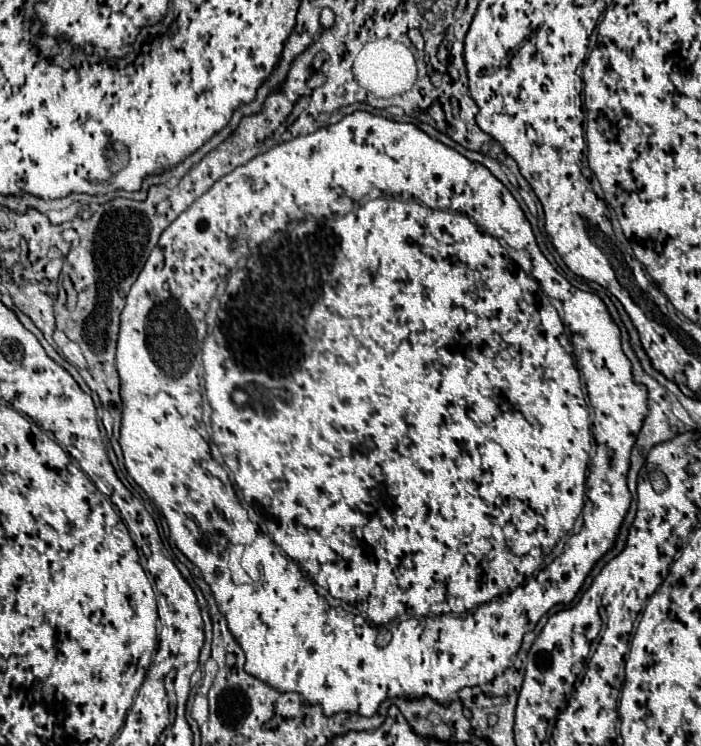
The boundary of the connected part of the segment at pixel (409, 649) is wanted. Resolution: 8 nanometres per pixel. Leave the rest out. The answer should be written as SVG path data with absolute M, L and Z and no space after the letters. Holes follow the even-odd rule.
M354 112L354 114L348 114L348 116L344 116L338 124L320 128L320 130L316 130L316 132L312 132L312 134L306 134L306 136L296 136L294 140L282 142L282 144L270 148L268 152L264 152L264 154L252 158L248 164L238 166L234 172L230 172L230 174L226 174L224 178L220 178L206 194L202 194L186 212L182 212L182 214L162 232L162 236L160 236L156 248L154 248L152 254L148 256L148 260L146 260L146 264L144 264L144 268L142 268L138 280L132 284L132 288L130 288L130 292L128 292L128 296L126 296L126 306L124 306L124 310L122 310L122 320L120 320L120 336L118 336L117 340L116 367L120 378L122 406L124 406L124 410L122 410L122 430L120 430L119 438L120 448L122 448L122 454L124 454L124 466L126 466L128 474L136 480L136 484L138 484L138 486L154 500L154 504L162 510L162 514L164 514L164 518L166 518L166 522L168 522L168 528L172 528L172 540L176 542L178 550L180 550L194 566L200 568L200 572L202 572L206 584L210 586L210 590L212 590L212 594L214 594L214 598L216 598L218 610L224 614L224 618L226 618L226 622L228 622L228 628L230 628L232 636L236 638L236 642L240 644L240 648L242 648L244 654L246 654L246 672L252 674L252 676L256 676L258 680L266 682L268 686L276 688L278 692L298 692L298 694L304 698L306 704L318 704L318 706L322 706L322 710L324 710L326 716L332 716L332 714L338 714L338 712L350 712L350 714L360 714L360 716L368 716L368 718L370 718L370 716L374 716L374 714L378 712L378 706L380 706L386 698L416 700L416 698L428 696L428 698L432 698L434 702L438 702L438 704L442 704L442 706L448 706L448 704L452 704L452 702L458 700L458 692L460 692L464 686L480 686L480 684L486 684L486 682L494 680L496 676L500 676L506 668L510 668L512 656L520 650L520 644L522 644L524 634L526 634L528 630L534 630L534 626L538 624L538 620L540 620L552 606L556 606L556 604L560 604L560 602L562 602L562 604L570 604L570 602L574 600L576 592L580 590L582 582L586 580L586 576L588 576L590 570L594 568L594 564L614 546L614 540L616 540L616 536L618 536L618 530L620 530L620 526L622 526L622 522L624 522L624 516L626 516L626 512L628 512L628 508L630 508L630 502L632 502L632 496L630 496L630 490L628 490L628 484L626 484L626 476L628 476L628 468L630 468L630 452L632 452L632 446L634 446L634 442L636 442L636 434L640 432L642 422L644 422L644 418L646 418L646 414L648 414L648 406L646 406L648 390L646 390L644 384L636 384L636 382L634 382L632 364L630 364L630 360L626 358L626 354L622 352L620 328L616 326L616 322L614 322L612 316L608 314L606 304L604 304L596 294L576 290L564 276L560 276L560 274L554 270L554 266L552 266L552 264L546 260L546 256L540 252L540 248L538 248L538 244L536 244L536 238L534 238L534 234L532 234L532 226L530 226L530 222L526 220L526 216L524 216L520 204L516 202L516 198L510 194L510 190L508 190L498 178L494 178L492 172L490 172L488 168L484 168L482 164L470 162L468 158L464 158L462 154L458 154L458 152L452 150L450 146L444 146L442 142L438 142L438 140L430 138L428 134L424 134L424 132L422 132L420 128L416 128L414 124L392 122L392 120L388 120L388 118L374 116L374 114L368 114L368 112ZM374 190L378 190L380 196L378 196L378 198L372 198L372 200L364 202L364 204L360 204L364 196L374 196L374 194L372 194ZM426 206L448 206L448 210L452 210L452 214L446 212L446 210L436 210L436 208L426 208ZM499 240L503 240L507 245L510 244L512 248L516 248L514 250L526 250L526 252L530 252L532 264L534 264L534 272L532 272L534 278L530 278L530 276L508 256L506 248L500 244ZM222 280L224 280L224 292L218 296L220 308L218 308L218 314L216 314L214 328L212 328L212 332L208 332L208 336L206 336L204 310L208 310L210 298L214 296L214 292L216 292L216 288L218 288L218 284L220 284ZM542 290L544 290L550 298L548 298ZM551 300L560 300L560 302L564 304L564 306L562 306L562 308L564 308L564 322L563 316L561 317L559 315L557 309L552 305ZM569 331L574 332L574 334L572 334L574 356L576 356L576 360L578 360L578 368L580 368L580 374L582 374L582 378L584 378L584 386L586 386L590 404L592 404L592 408L594 408L594 438L596 438L598 454L596 454L596 458L590 460L588 482L586 482L586 468L588 468L588 454L590 454L590 440L592 440L592 436L590 436L590 418L588 418L588 404L586 404L586 400L584 400L584 392L582 384L580 384L578 370L576 370L576 362L574 362L574 358L572 358L572 344L570 344L570 340L568 340L568 336L566 336L566 334L569 336L571 335ZM202 366L204 366L204 392L206 392L206 396L203 395L202 376L200 370L198 370L198 368L202 368ZM146 402L148 402L148 404L160 404L162 408L148 408L148 410L146 410L146 408L144 408ZM211 434L214 444L218 446L218 450L220 450L220 454L222 454L222 458L224 458L226 468L228 468L228 470L232 472L232 476L234 476L236 488L238 488L240 494L242 494L242 500L244 500L248 506L252 506L252 508L262 516L262 520L264 520L264 524L266 524L266 530L268 530L268 534L272 536L272 539L268 535L258 532L258 530L256 530L256 524L248 520L248 514L246 514L246 510L242 508L242 504L240 504L240 500L238 500L236 488L234 488L232 480L228 478L226 468L220 468L220 464L212 458ZM216 508L220 508L220 510L224 512L224 516L218 516ZM580 512L582 512L582 522L584 522L582 528L580 528L580 532L574 534L574 536L570 536L568 542L566 542L566 546L564 546L562 556L558 556L550 566L546 566L546 558L552 554L552 550L556 548L558 540L560 540L562 536L566 536L566 534L574 528L574 522L576 522L576 518L580 516ZM230 546L242 546L242 548L244 548L244 550L242 550L242 556L240 556L240 566L242 566L242 570L252 578L252 582L256 582L258 586L254 586L254 584L234 584L234 582L232 582L232 578L230 578ZM298 566L308 574L308 578L310 578L316 586L320 586L320 588L324 588L326 592L330 592L330 596L348 602L350 606L354 606L356 610L360 610L362 614L366 614L366 618L356 616L356 614L352 614L352 612L346 612L346 610L342 610L342 608L330 608L328 602L316 592L314 584L304 576L304 572L302 572ZM398 616L420 616L420 618L410 618L410 620L404 620L404 622L398 622L398 624L390 624L388 628L390 628L390 632L392 632L392 640L390 640L390 644L388 644L386 648L378 648L376 642L374 642L376 636L378 636L378 626L384 626L384 624L392 622L392 620L398 618Z

